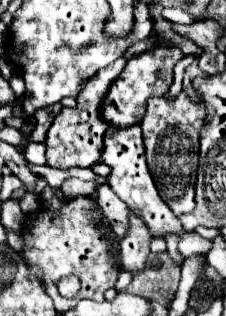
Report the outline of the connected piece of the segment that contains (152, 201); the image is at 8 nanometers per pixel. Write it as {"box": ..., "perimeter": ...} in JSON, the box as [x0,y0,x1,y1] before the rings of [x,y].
{"box":[101,124,183,236],"perimeter":[[[133,124],[129,128],[113,128],[113,132],[107,132],[105,134],[105,148],[103,148],[101,158],[107,166],[111,166],[111,174],[107,178],[109,186],[129,206],[129,210],[133,210],[135,214],[139,214],[147,222],[153,236],[165,236],[167,232],[173,232],[173,234],[179,234],[179,236],[183,234],[181,222],[171,212],[171,208],[161,200],[161,196],[155,188],[155,182],[149,174],[139,124]]]}

